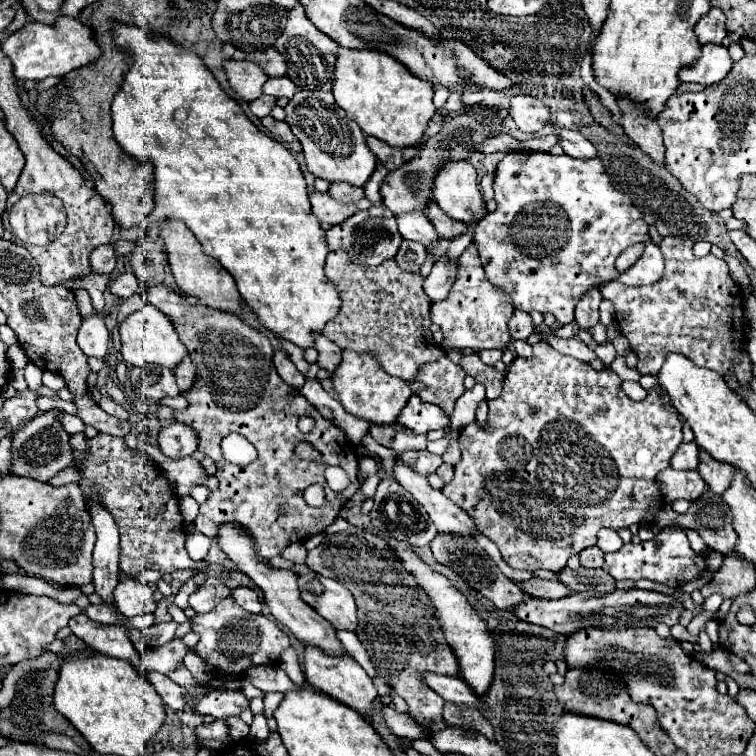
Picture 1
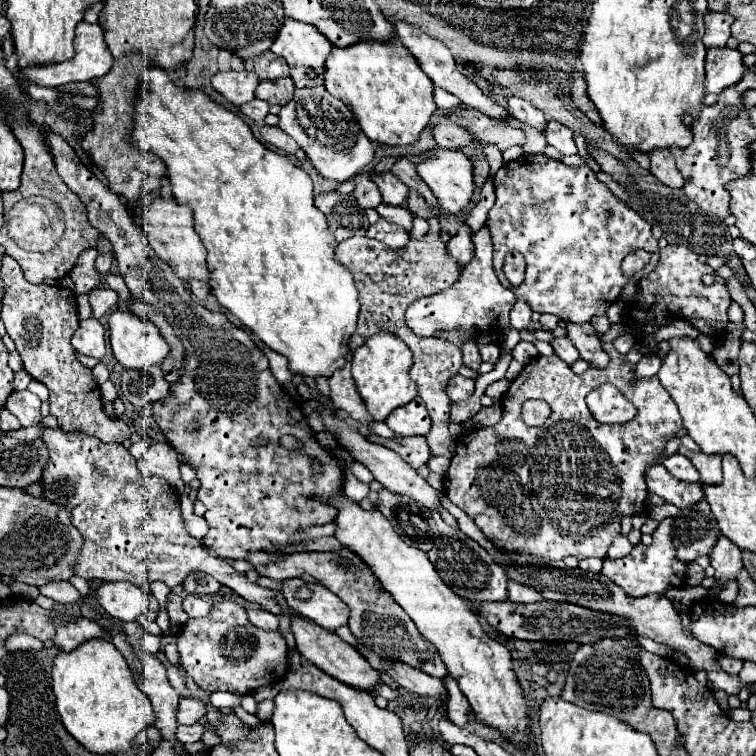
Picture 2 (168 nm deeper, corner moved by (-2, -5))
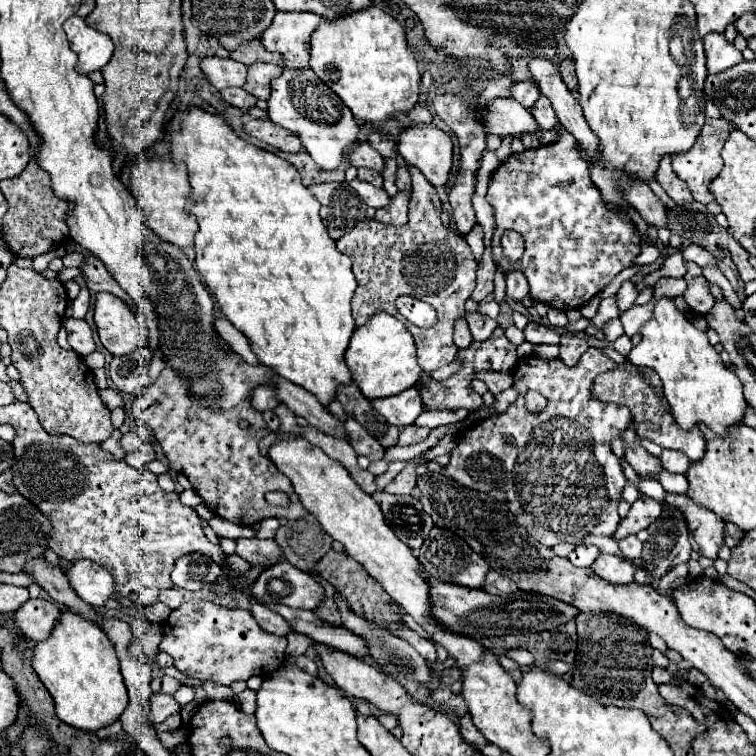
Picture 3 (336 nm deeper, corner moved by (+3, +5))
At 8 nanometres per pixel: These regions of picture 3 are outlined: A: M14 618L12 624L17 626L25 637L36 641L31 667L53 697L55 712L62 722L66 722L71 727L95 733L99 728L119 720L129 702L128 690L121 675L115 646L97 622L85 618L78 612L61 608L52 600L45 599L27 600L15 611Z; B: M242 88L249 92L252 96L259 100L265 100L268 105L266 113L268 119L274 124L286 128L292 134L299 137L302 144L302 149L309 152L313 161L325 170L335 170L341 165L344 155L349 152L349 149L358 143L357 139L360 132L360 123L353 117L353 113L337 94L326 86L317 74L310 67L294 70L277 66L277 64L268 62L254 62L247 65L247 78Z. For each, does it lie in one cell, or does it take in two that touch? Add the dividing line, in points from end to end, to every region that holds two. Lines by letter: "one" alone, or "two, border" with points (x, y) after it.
A: two, border (62, 608), (48, 636), (36, 641)
B: two, border (283, 67), (280, 73), (271, 81), (266, 101)

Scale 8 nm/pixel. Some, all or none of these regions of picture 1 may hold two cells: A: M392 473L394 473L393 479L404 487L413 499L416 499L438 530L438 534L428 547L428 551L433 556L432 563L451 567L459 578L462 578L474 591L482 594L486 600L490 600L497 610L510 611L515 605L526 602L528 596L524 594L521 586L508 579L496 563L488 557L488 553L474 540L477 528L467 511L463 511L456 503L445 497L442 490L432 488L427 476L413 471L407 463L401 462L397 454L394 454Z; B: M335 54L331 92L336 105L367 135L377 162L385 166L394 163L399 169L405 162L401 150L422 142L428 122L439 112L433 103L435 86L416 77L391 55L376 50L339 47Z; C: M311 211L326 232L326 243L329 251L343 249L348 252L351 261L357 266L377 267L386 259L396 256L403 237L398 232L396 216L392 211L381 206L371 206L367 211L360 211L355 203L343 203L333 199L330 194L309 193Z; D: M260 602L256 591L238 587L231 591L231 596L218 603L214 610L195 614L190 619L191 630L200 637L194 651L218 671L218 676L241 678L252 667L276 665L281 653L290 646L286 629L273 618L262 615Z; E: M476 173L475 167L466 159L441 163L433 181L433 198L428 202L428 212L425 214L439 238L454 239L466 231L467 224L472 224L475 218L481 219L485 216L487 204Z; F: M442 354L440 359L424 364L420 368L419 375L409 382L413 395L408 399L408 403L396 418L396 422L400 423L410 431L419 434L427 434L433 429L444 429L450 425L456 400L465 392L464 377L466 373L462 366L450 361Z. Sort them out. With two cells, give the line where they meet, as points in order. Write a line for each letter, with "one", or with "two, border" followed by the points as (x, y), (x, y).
A: two, border (438, 534), (462, 534), (470, 535), (473, 538)
B: two, border (367, 136), (375, 136), (389, 146), (394, 146), (400, 150)
C: two, border (357, 209), (354, 214), (340, 224), (332, 226), (325, 231)
D: two, border (230, 596), (248, 612), (261, 614)
E: two, border (431, 199), (447, 214), (456, 220), (467, 223)
F: two, border (413, 394), (417, 394), (424, 400), (435, 404), (447, 416), (449, 421)

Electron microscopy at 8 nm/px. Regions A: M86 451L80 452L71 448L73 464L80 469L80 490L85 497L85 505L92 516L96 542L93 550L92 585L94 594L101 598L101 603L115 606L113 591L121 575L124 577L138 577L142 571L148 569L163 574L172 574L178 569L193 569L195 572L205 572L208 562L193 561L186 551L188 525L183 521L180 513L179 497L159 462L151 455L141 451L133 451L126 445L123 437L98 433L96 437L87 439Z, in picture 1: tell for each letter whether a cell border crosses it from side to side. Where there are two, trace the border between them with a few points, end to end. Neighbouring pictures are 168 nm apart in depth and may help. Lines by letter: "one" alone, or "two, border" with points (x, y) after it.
A: two, border (89, 510), (94, 502), (99, 502), (115, 523), (119, 539), (120, 575)

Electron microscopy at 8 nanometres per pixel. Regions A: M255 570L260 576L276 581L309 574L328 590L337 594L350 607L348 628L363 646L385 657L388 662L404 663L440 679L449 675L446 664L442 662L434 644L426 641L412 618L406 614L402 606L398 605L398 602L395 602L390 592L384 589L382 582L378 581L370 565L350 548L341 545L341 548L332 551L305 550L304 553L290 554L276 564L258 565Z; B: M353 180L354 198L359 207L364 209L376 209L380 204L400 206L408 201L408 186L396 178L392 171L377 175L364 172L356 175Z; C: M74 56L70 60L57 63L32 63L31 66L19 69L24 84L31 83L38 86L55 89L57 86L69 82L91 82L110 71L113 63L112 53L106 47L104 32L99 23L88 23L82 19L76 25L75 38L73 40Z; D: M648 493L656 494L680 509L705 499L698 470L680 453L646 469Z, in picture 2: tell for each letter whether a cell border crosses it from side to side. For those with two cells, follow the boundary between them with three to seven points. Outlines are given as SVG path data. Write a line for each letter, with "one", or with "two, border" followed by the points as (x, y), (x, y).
A: one
B: two, border (372, 174), (371, 178), (379, 190), (383, 203)
C: one
D: two, border (661, 465), (683, 481), (698, 481)

